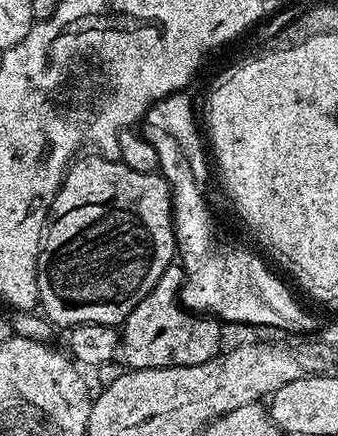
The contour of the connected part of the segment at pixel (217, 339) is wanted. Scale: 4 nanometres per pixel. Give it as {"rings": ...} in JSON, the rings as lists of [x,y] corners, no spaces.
{"rings":[[[172,264],[169,268],[165,268],[161,280],[157,280],[157,284],[149,292],[149,296],[145,296],[145,300],[141,300],[141,304],[137,304],[137,308],[133,308],[133,312],[129,312],[129,316],[121,323],[121,358],[130,369],[160,370],[170,366],[205,364],[205,360],[220,353],[221,347],[224,345],[224,343],[222,344],[222,328],[224,329],[224,327],[214,317],[200,316],[198,313],[186,309],[179,300],[179,289],[182,287],[183,267]]]}

